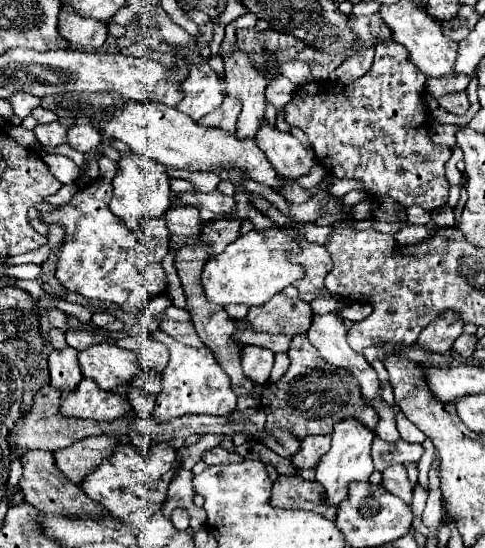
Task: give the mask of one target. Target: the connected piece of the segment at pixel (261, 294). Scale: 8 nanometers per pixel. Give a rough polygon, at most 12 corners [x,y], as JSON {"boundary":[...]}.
{"boundary":[[249,231],[201,273],[215,305],[263,305],[301,277],[281,231]]}

